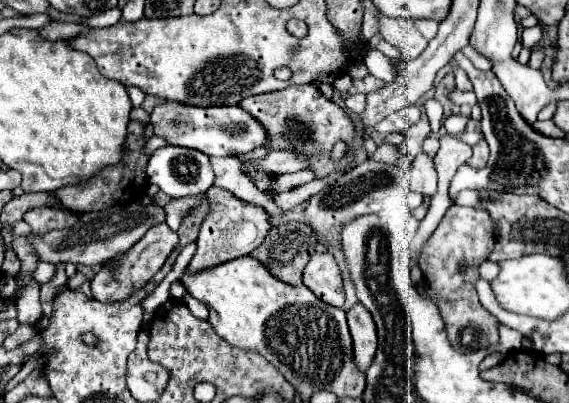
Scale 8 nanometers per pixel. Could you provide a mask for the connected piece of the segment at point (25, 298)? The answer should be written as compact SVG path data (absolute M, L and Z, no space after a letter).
M28 280L22 288L20 288L20 294L18 294L18 302L16 302L16 308L18 308L18 322L36 322L42 314L42 306L40 306L40 300L38 300L38 288L40 284Z

